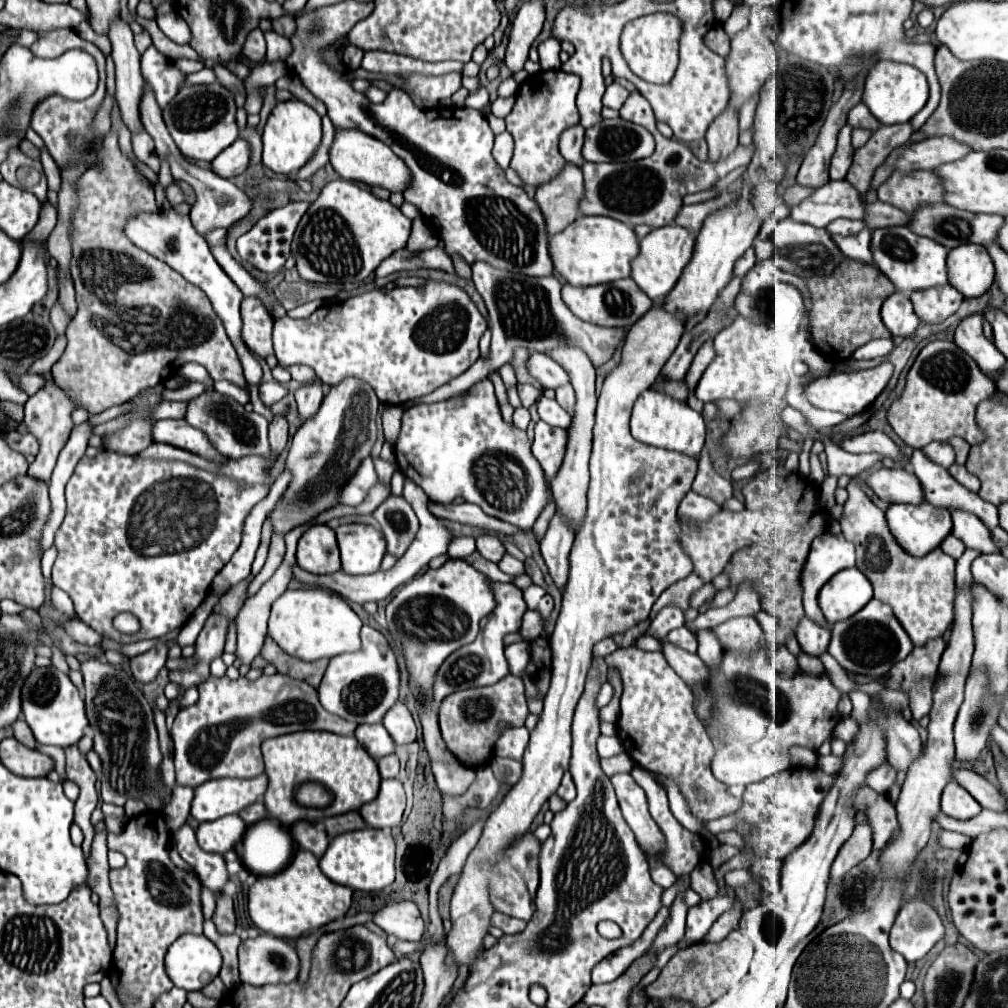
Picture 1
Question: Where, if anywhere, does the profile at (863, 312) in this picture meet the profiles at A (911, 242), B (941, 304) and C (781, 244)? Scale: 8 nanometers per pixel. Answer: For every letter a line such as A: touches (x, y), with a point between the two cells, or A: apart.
A: touches (886, 276)
B: apart
C: touches (827, 275)

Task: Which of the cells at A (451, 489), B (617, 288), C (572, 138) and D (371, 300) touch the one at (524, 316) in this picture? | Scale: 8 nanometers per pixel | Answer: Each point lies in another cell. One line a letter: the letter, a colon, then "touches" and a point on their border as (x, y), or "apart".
A: touches (436, 401)
B: touches (581, 318)
C: apart
D: touches (449, 381)

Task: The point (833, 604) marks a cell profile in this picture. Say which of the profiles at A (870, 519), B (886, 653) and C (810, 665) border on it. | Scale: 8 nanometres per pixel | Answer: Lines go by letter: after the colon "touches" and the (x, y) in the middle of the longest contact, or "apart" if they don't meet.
A: touches (867, 579)
B: touches (852, 614)
C: apart

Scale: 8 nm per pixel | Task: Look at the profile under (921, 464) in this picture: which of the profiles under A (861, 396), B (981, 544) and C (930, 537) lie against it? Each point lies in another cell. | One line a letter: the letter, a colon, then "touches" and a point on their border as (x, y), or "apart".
A: apart
B: touches (973, 514)
C: touches (935, 505)

